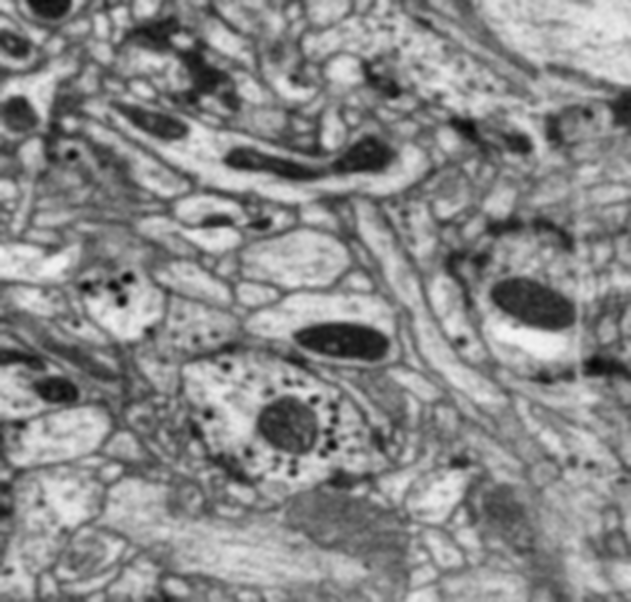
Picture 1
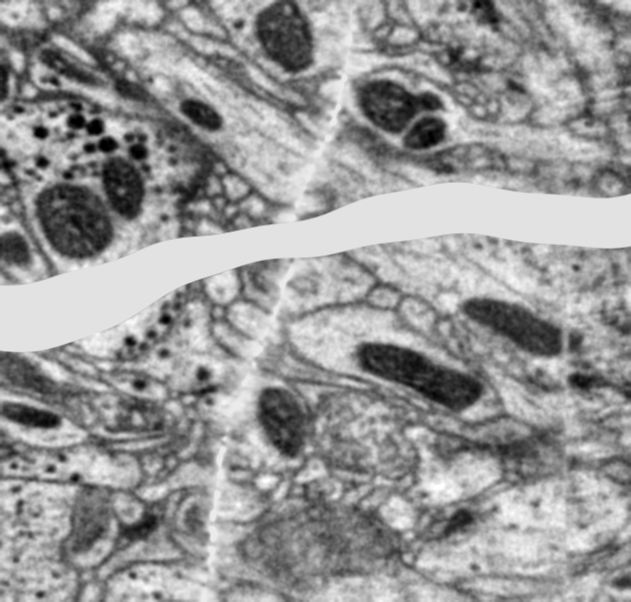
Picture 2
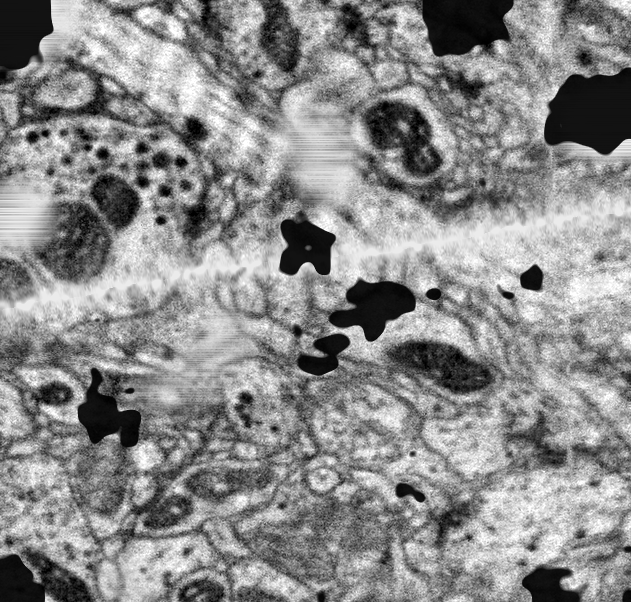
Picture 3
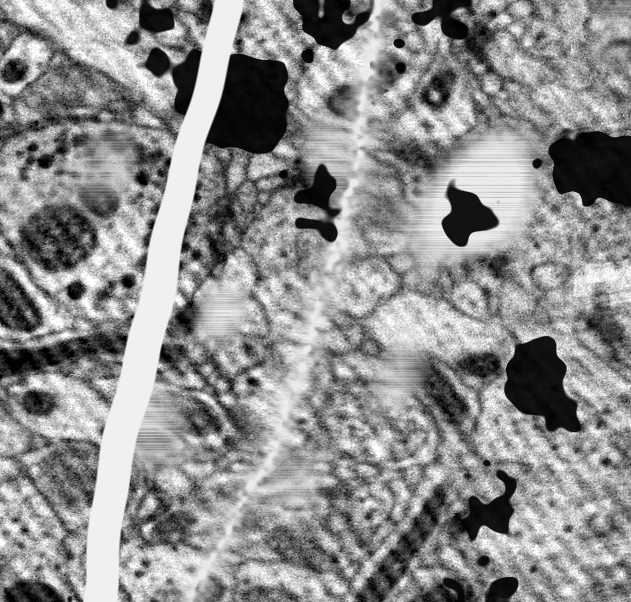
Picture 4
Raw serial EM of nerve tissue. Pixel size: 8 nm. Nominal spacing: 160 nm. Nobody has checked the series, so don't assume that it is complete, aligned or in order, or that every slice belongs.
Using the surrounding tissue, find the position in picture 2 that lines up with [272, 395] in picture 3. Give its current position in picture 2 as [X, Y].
[267, 404]

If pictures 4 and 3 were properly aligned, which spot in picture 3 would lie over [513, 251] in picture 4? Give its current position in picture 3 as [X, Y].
[506, 253]

